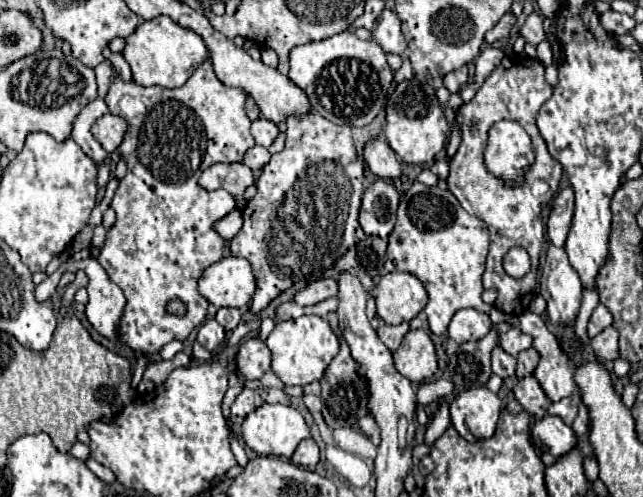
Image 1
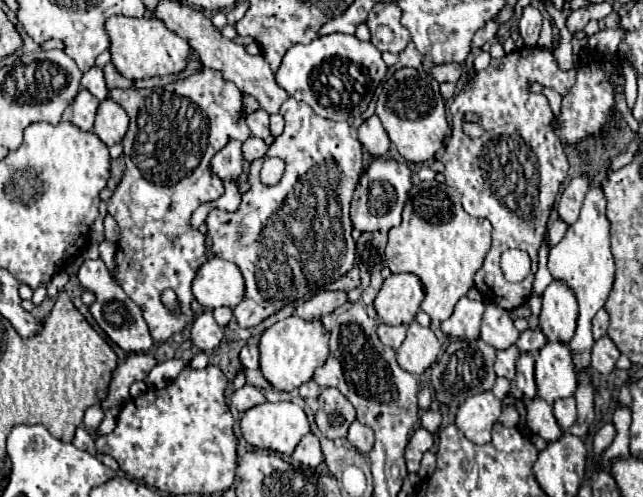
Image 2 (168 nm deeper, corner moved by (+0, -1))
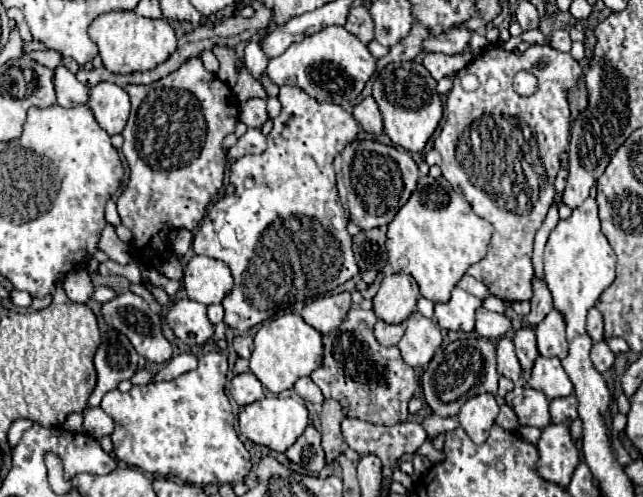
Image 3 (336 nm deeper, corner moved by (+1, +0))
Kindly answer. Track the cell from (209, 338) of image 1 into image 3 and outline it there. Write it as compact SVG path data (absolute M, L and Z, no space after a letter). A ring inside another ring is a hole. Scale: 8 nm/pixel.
M186 297L172 299L166 321L174 335L186 345L202 345L214 333L214 327L206 317L206 307Z

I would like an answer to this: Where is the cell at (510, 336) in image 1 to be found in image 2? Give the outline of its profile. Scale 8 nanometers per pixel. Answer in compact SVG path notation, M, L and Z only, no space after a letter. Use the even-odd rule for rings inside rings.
M495 304L487 306L481 324L481 338L487 344L491 344L495 350L505 350L507 346L513 346L519 340L519 334L521 332L515 328L507 310Z

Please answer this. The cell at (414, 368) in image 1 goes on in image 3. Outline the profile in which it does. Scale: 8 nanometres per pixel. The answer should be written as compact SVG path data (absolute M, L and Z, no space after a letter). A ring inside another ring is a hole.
M416 311L406 321L406 333L398 343L398 349L408 365L424 367L430 363L440 343L442 343L442 335L436 323L428 317L422 317Z

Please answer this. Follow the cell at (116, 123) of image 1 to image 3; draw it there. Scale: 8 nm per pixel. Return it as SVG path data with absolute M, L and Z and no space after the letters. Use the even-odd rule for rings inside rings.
M106 81L90 87L88 107L94 111L96 121L108 135L122 133L130 113L130 99L124 87Z

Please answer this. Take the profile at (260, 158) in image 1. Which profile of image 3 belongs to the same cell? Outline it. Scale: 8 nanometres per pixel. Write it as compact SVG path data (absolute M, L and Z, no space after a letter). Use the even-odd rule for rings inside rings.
M248 129L236 145L232 145L228 149L228 157L232 159L240 159L244 155L250 155L250 153L262 153L266 149L266 137L262 135L260 129Z

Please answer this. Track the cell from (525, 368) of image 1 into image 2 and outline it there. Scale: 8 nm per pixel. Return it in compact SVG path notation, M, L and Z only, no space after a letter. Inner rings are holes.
M537 328L537 330L527 330L519 336L517 340L517 346L519 346L519 352L521 354L527 354L527 352L537 352L541 350L543 346L547 344L547 338L543 336L543 332Z

